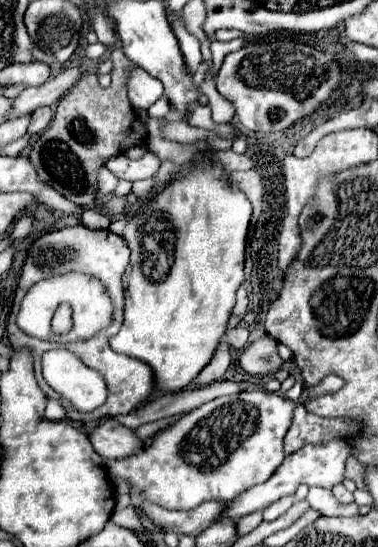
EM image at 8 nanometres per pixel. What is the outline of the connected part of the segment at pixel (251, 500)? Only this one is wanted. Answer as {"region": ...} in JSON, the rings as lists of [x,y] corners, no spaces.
{"region":[[[335,438],[335,440],[325,442],[325,444],[309,444],[309,446],[299,448],[297,452],[293,452],[291,456],[287,456],[283,460],[283,466],[279,466],[275,470],[275,474],[267,482],[257,484],[255,488],[249,488],[245,494],[241,494],[233,502],[229,502],[229,508],[227,508],[227,512],[223,516],[237,520],[237,518],[241,518],[245,514],[265,510],[269,504],[277,502],[279,498],[295,494],[299,484],[321,486],[321,488],[333,488],[333,486],[341,484],[345,480],[345,460],[351,456],[351,448],[353,446],[343,438]]]}

